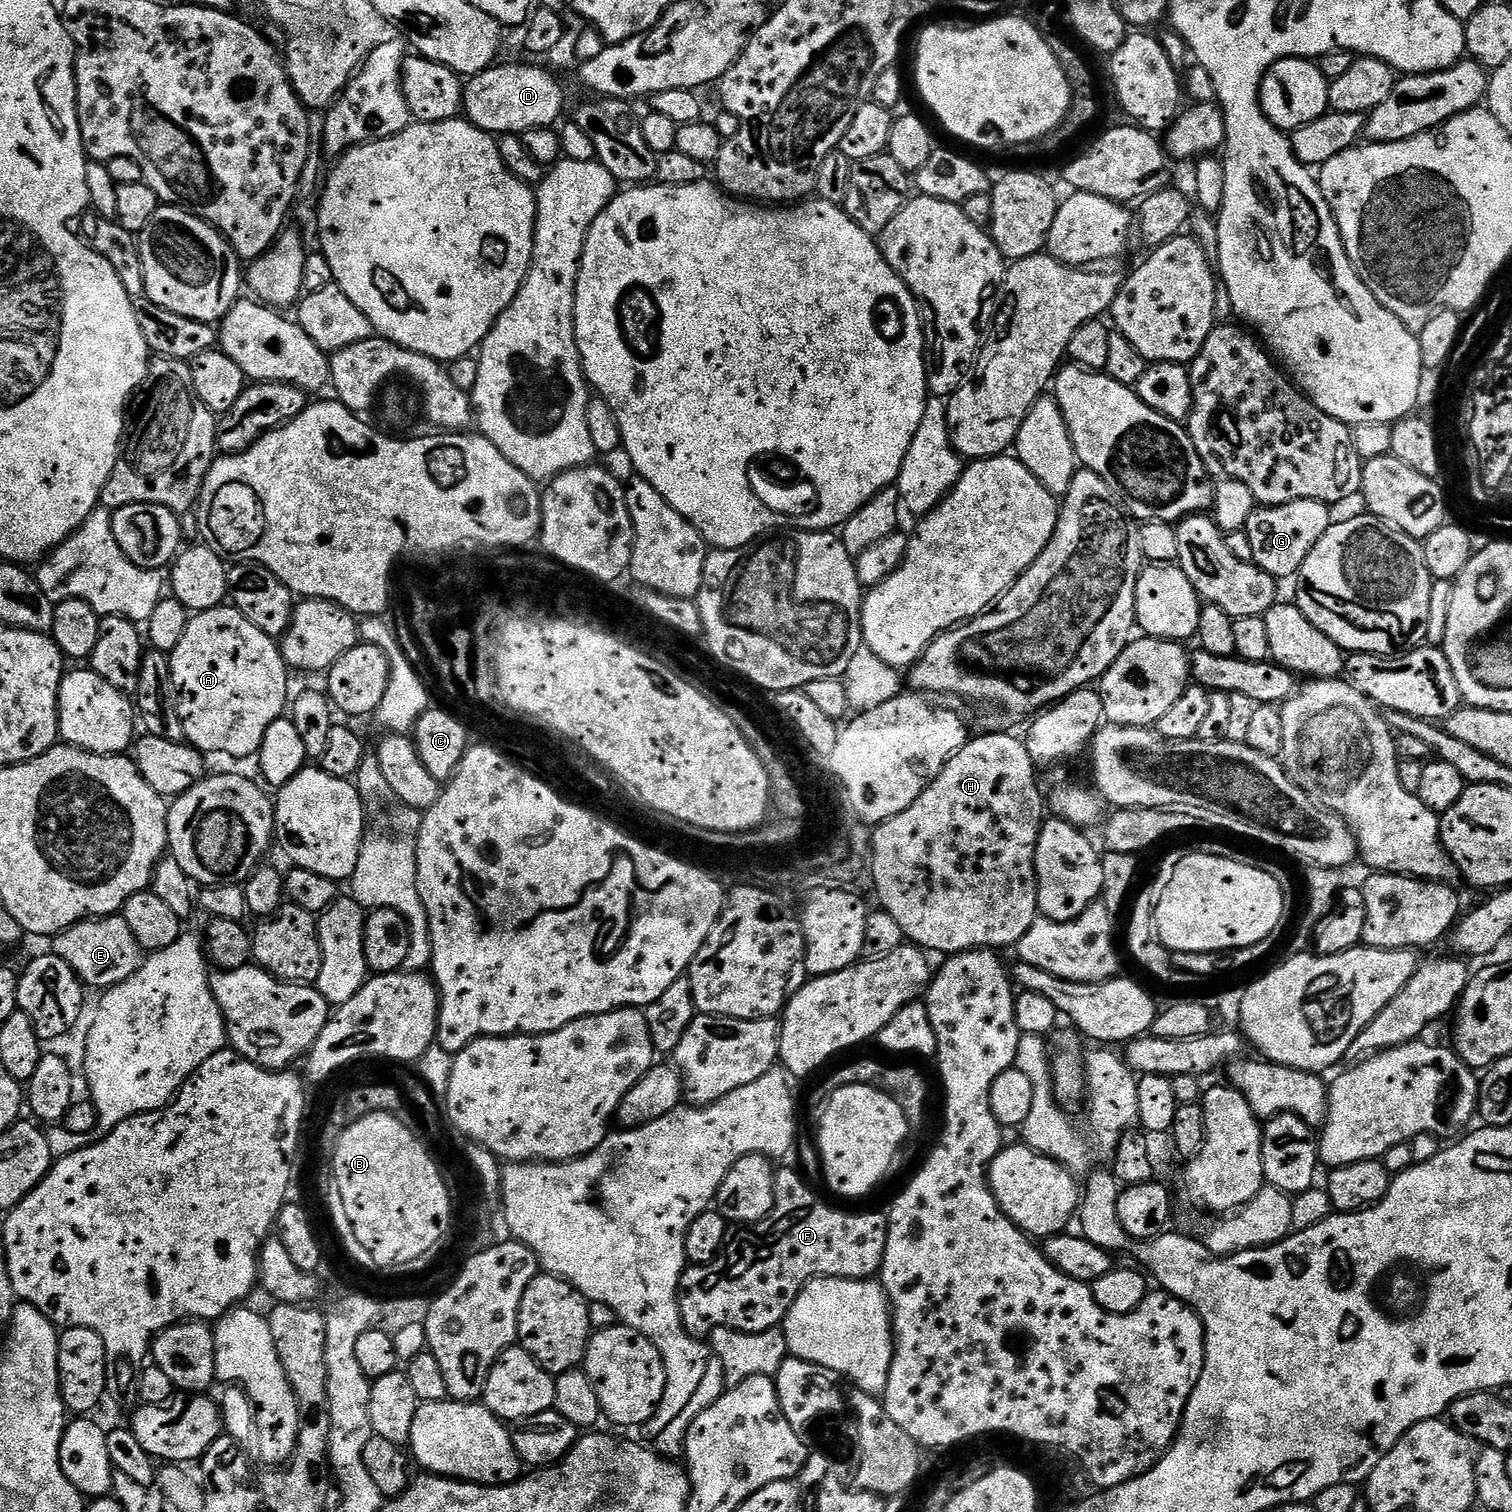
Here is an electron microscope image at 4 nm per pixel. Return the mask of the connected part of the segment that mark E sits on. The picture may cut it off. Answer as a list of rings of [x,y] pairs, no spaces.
[[[113,914],[89,918],[71,924],[64,932],[51,937],[51,955],[62,958],[74,970],[84,986],[92,990],[107,990],[118,982],[126,982],[140,968],[142,949],[134,938],[130,926],[126,926],[123,915]]]

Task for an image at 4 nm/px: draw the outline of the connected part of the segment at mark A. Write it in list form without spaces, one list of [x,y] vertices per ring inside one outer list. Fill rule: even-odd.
[[[221,606],[195,613],[189,619],[186,634],[182,634],[182,642],[174,646],[170,659],[173,677],[184,683],[175,693],[184,740],[205,754],[221,752],[224,756],[255,757],[262,746],[262,738],[266,738],[266,730],[285,715],[290,704],[290,669],[280,652],[279,643],[258,630],[258,626],[254,626],[254,622],[250,622],[250,618],[243,616],[237,608]]]

